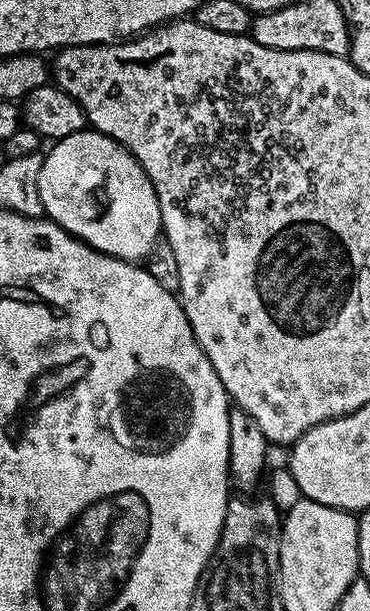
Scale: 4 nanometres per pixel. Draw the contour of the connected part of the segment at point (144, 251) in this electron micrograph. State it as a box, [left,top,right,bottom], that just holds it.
[38,127,162,263]

